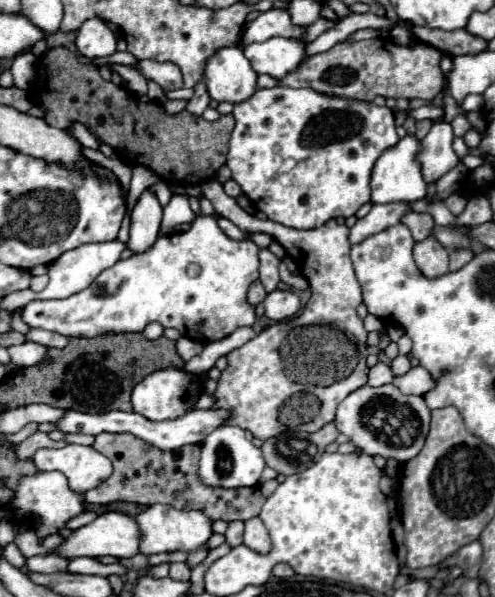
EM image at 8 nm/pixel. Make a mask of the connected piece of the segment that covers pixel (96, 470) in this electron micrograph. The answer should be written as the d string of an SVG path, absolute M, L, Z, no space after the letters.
M67 444L63 448L43 448L33 454L39 472L59 470L67 476L71 490L87 492L111 476L111 460L93 446Z

